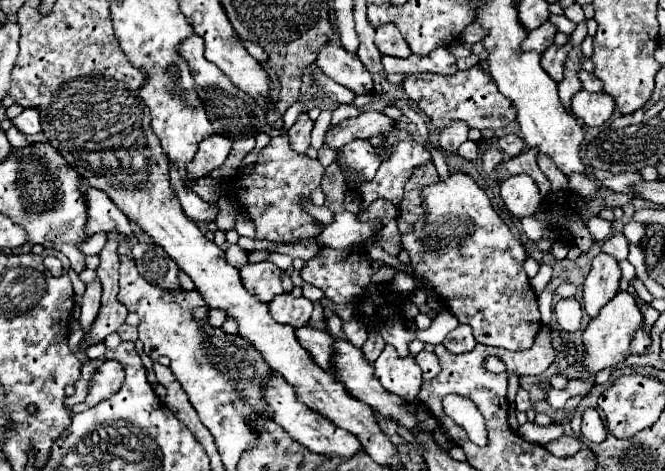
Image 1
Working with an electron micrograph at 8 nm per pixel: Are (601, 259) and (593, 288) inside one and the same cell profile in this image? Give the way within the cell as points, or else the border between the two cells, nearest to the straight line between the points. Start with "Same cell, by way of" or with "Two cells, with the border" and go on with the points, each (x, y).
Same cell, by way of (596, 274)

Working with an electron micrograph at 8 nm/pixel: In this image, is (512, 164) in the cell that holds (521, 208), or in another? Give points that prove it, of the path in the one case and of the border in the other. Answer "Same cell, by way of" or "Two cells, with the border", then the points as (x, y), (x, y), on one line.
Two cells, with the border (506, 175), (529, 174), (530, 178), (536, 181), (536, 184), (538, 185), (540, 192), (546, 197)

